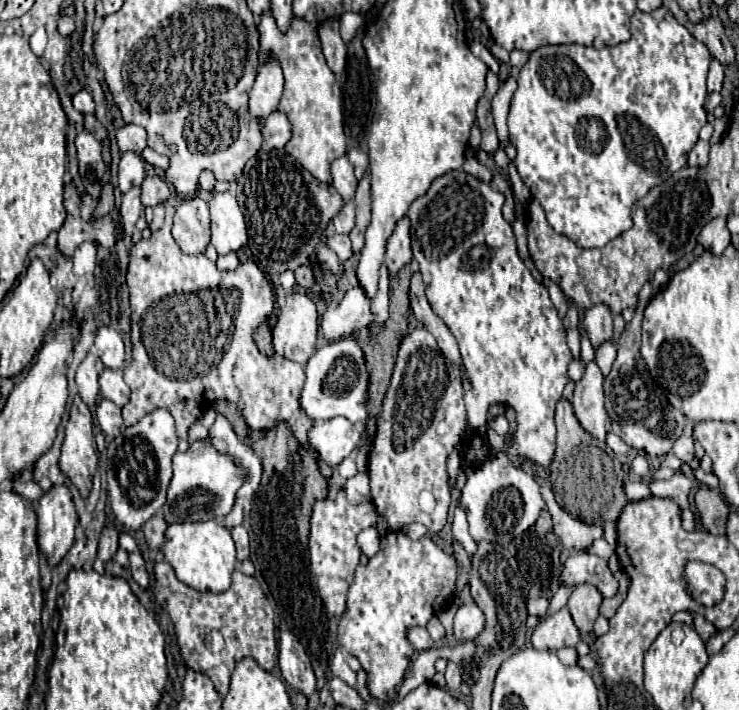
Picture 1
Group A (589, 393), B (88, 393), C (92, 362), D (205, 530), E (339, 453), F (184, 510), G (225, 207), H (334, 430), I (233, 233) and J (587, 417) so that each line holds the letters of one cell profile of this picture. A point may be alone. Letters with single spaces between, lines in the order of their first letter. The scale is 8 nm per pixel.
A J
B C
D
E H
F
G I

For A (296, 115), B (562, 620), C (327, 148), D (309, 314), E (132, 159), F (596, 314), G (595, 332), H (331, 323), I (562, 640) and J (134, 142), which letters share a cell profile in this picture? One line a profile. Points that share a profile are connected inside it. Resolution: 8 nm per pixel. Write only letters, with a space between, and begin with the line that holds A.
A C
B I
D
E
F G
H
J

